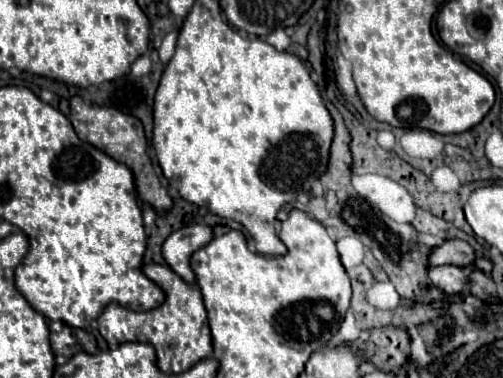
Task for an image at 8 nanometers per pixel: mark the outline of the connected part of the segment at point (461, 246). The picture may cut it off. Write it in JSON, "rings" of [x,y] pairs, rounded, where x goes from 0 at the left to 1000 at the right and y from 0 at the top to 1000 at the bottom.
{"rings":[[[917,632],[885,638],[881,648],[865,653],[857,669],[857,706],[873,706],[873,701],[932,706],[936,696],[944,696],[944,659]]]}

